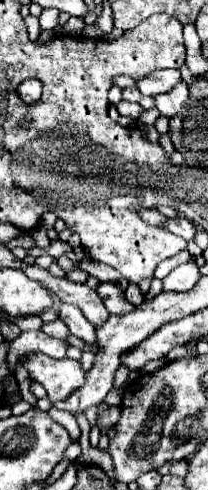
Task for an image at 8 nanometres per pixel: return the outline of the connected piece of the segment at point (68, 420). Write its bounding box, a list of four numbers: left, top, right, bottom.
[48,406,81,442]

